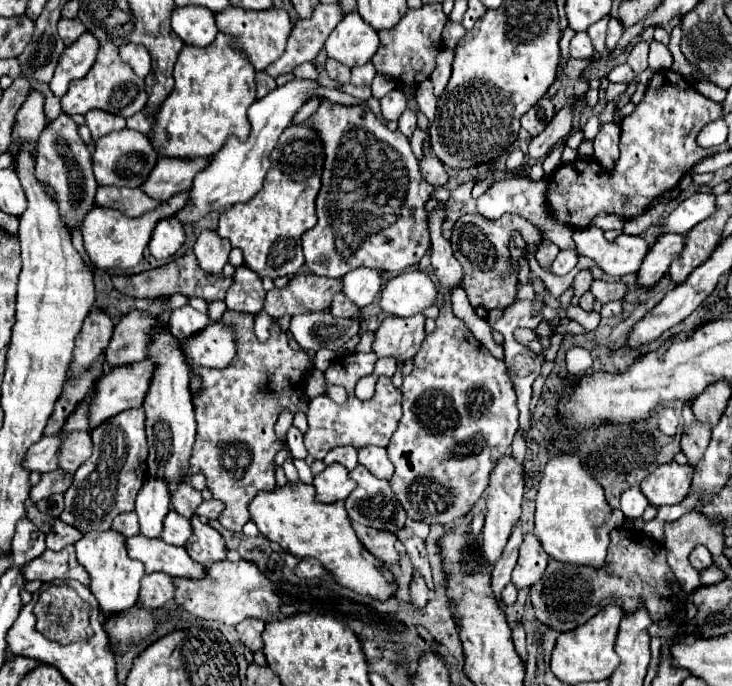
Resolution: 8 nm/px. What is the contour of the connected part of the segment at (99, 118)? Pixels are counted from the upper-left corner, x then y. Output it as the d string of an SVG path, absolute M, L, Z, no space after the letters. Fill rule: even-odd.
M90 110L86 114L86 124L88 124L94 140L98 140L98 138L102 138L114 130L126 128L126 120L122 116L114 116L114 114L102 112L102 110Z

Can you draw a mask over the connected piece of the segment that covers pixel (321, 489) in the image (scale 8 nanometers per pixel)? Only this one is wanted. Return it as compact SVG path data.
M332 464L318 476L314 476L314 488L316 488L316 500L318 502L338 502L346 500L346 496L356 488L354 480L348 476L348 470L342 468L342 464Z

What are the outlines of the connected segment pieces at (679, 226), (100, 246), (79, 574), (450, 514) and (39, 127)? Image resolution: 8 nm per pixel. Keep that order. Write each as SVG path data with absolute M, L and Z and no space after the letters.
M698 192L686 198L668 218L662 220L662 234L664 232L686 234L690 228L694 228L698 222L712 216L714 212L716 212L716 194Z
M188 192L186 194L176 194L170 198L168 204L164 204L162 208L156 208L154 212L148 212L140 218L128 218L118 210L112 208L102 208L98 204L94 204L94 208L84 216L82 220L82 238L84 238L84 248L90 256L90 260L94 262L96 268L108 270L108 268L132 268L142 260L144 248L150 240L150 234L156 226L158 220L174 216L188 200Z
M66 546L60 552L46 550L32 562L24 566L24 576L26 580L42 580L42 582L52 582L52 580L78 580L84 586L90 584L90 574L78 564L76 560L76 550L74 546Z
M444 204L434 208L428 218L428 228L432 240L432 266L440 284L446 290L446 304L440 308L436 330L426 336L420 352L414 356L414 370L402 382L404 414L388 444L388 458L396 468L388 482L392 492L398 496L402 508L406 510L408 518L448 526L464 518L486 490L486 484L490 482L490 472L496 464L496 456L492 456L492 452L500 448L502 458L508 452L514 434L518 432L518 408L516 394L510 384L504 362L494 358L490 350L474 338L466 324L452 314L448 288L460 284L462 266L454 258L450 242L442 236L444 216Z
M32 90L22 104L22 108L16 114L16 124L12 128L12 144L10 152L16 154L20 142L28 140L34 144L40 136L40 132L46 128L46 116L44 116L44 96L36 90Z

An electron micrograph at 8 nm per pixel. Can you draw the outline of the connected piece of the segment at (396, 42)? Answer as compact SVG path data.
M424 4L422 8L410 8L406 16L390 30L382 30L380 46L372 56L372 64L376 72L386 74L402 84L418 86L428 80L436 68L436 56L442 48L442 30L448 22L448 16L442 10L442 4Z

